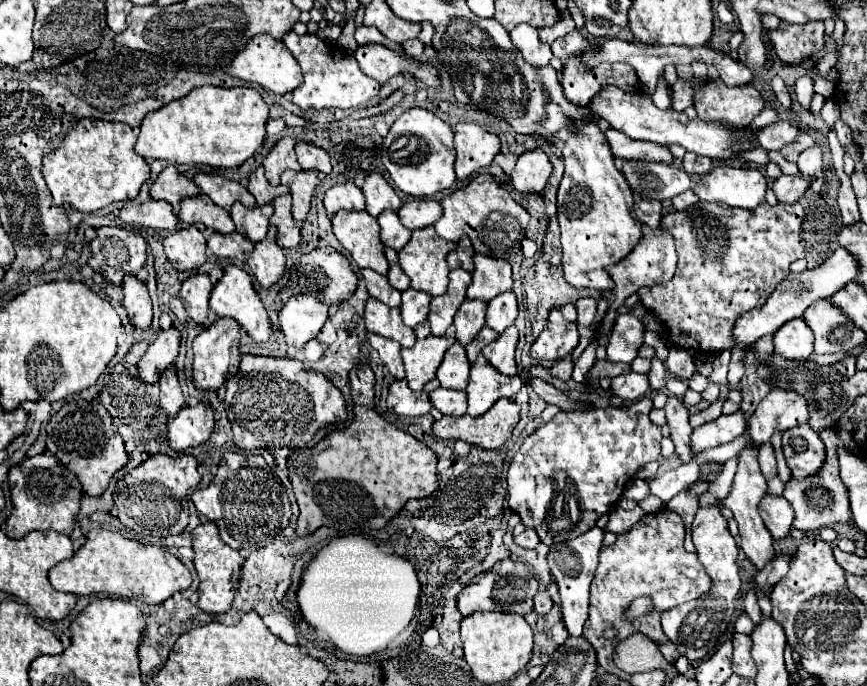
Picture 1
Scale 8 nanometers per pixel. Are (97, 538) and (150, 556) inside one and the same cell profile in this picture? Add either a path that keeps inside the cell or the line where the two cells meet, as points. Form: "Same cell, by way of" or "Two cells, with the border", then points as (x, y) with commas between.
Same cell, by way of (120, 558)

